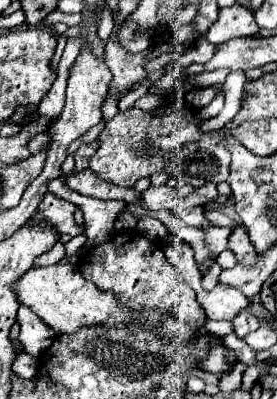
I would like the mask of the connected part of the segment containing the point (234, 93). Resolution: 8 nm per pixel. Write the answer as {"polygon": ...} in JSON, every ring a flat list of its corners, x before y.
{"polygon":[[234,71,226,77,226,83,224,83,224,93,226,93,226,105,224,109,208,119,206,127,208,131,214,131,214,127,224,127,230,119,234,119,234,115,240,111,240,101,242,101,242,93,244,93,244,71]]}

